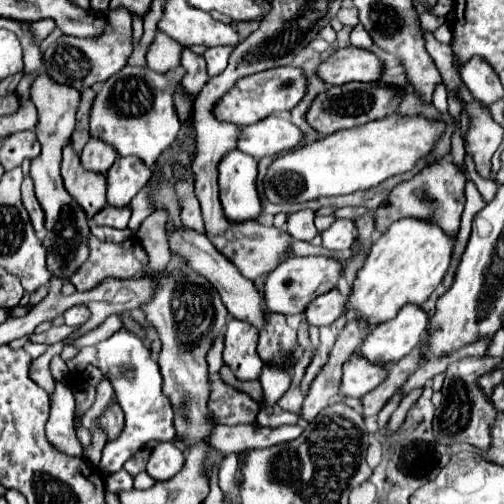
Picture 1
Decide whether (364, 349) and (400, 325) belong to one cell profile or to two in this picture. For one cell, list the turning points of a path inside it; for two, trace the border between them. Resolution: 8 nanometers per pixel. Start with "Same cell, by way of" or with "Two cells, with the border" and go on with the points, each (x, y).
Same cell, by way of (383, 341)

